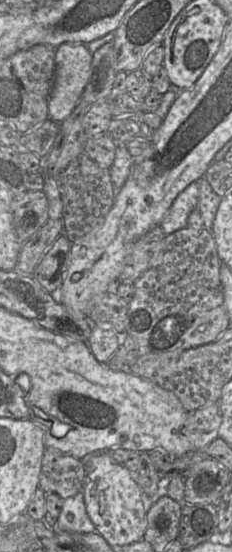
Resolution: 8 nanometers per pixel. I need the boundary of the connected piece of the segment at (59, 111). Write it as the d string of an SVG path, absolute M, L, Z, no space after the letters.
M64 43L55 49L54 83L48 100L49 119L61 123L76 107L88 82L92 54L81 43Z

